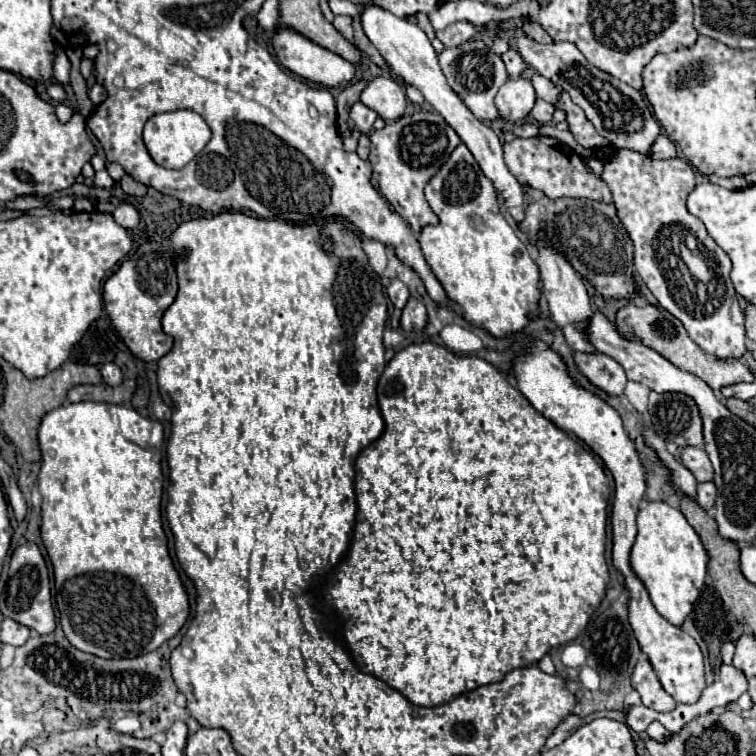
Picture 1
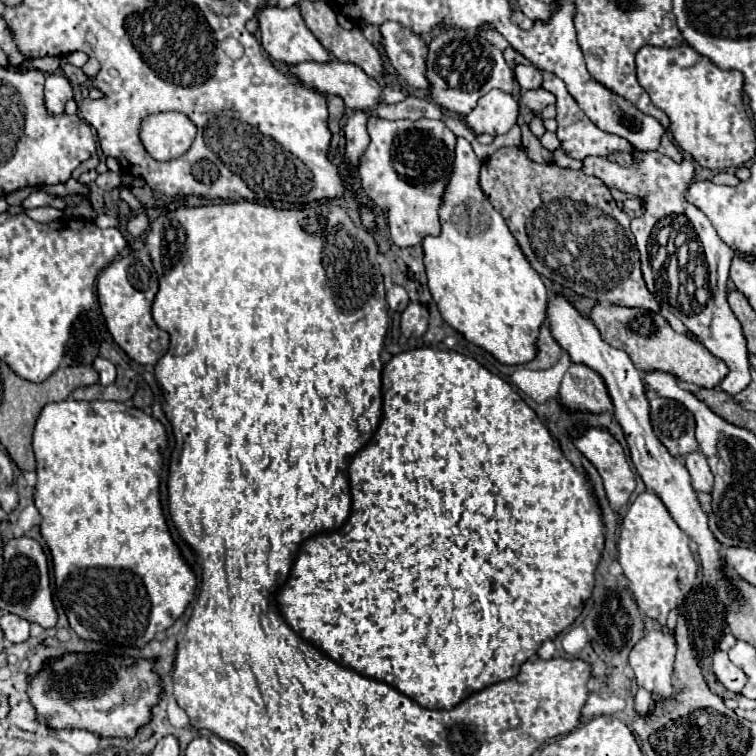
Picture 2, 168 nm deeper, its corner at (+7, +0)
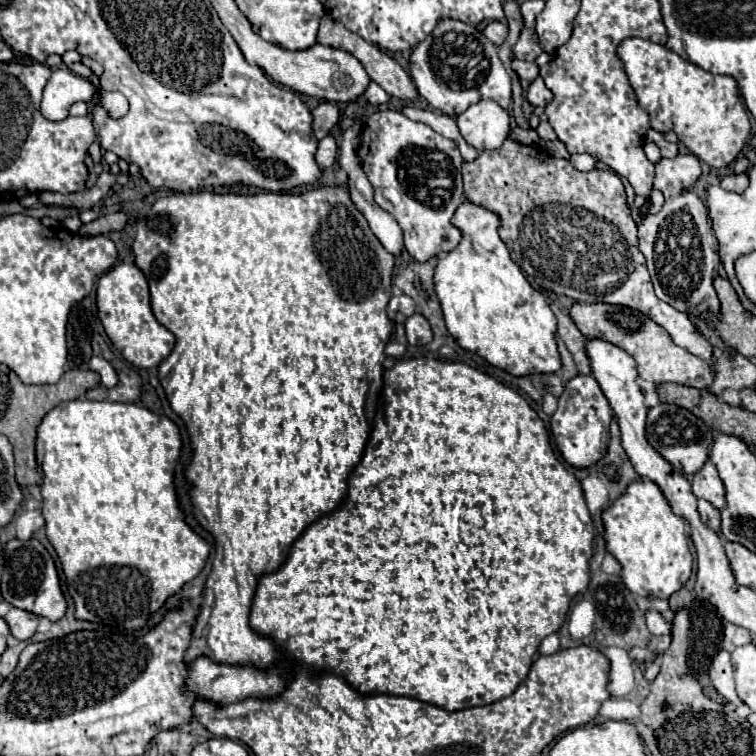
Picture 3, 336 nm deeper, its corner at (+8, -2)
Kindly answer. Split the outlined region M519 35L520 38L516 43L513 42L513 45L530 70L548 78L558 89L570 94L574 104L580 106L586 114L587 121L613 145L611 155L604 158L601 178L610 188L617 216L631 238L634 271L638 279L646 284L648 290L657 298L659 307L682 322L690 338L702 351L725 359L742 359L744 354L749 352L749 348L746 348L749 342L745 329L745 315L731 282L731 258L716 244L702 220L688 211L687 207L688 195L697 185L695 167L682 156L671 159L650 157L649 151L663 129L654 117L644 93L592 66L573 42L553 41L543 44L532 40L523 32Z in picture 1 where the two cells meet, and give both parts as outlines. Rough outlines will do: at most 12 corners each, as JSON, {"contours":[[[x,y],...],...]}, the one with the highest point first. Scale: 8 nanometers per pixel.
{"contours":[[[573,42],[513,45],[570,94],[614,149],[649,153],[663,129],[644,93]],[[682,156],[601,178],[659,307],[706,354],[749,352],[731,258],[688,211]]]}

